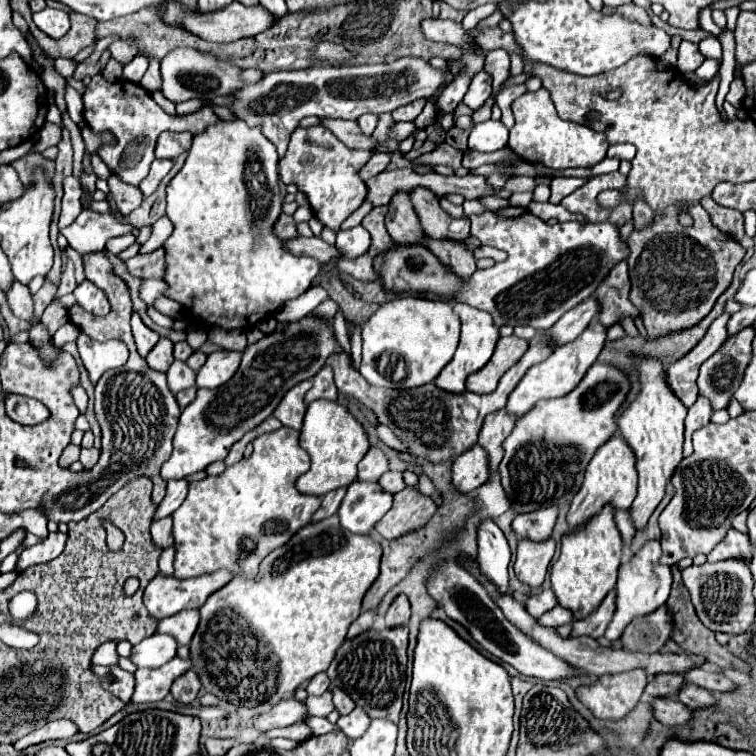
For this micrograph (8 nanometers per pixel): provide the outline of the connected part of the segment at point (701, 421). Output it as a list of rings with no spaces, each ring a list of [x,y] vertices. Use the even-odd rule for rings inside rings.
[[[699,396],[697,402],[689,408],[685,418],[685,444],[683,444],[683,456],[691,454],[691,434],[703,426],[709,424],[711,418],[711,404],[707,398]]]

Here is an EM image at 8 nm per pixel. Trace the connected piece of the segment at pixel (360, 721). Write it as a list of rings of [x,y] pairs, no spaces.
[[[355,708],[351,714],[341,716],[341,718],[337,720],[339,730],[341,730],[349,740],[355,740],[355,738],[363,736],[365,730],[369,728],[369,724],[371,724],[371,718],[363,712],[363,708]]]

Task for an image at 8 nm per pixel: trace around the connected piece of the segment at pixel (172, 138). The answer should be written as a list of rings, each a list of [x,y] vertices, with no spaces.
[[[165,132],[159,136],[157,140],[157,148],[155,148],[155,158],[169,158],[175,160],[181,152],[187,152],[191,148],[191,140],[193,136],[189,132]]]

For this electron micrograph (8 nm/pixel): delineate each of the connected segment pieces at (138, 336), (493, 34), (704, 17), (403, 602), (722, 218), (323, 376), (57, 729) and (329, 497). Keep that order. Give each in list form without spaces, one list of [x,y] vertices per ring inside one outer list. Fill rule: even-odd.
[[[133,314],[133,318],[131,318],[131,330],[133,330],[133,338],[135,338],[137,352],[145,358],[145,356],[151,352],[151,348],[157,344],[159,334],[153,332],[153,330],[149,330],[149,328],[141,322],[141,318],[139,318],[137,314]]]
[[[479,28],[477,34],[475,34],[475,42],[477,42],[481,48],[485,48],[485,52],[489,52],[489,50],[497,50],[497,48],[503,48],[503,50],[511,50],[511,52],[521,54],[521,52],[517,50],[517,46],[513,44],[513,42],[515,42],[513,36],[511,36],[509,32],[503,32],[501,28]]]
[[[707,7],[701,10],[699,16],[700,27],[703,30],[707,30],[707,32],[711,32],[715,38],[719,38],[721,34],[723,34],[723,28],[719,28],[715,22],[713,22],[713,18],[711,18],[711,8]]]
[[[401,594],[389,608],[387,616],[385,616],[385,622],[387,622],[387,628],[395,628],[395,626],[407,626],[409,622],[409,616],[411,616],[411,608],[409,608],[409,600],[405,598],[405,594]]]
[[[711,196],[701,198],[701,206],[709,212],[715,228],[721,228],[727,236],[733,236],[733,240],[741,242],[743,238],[743,214],[731,208],[723,208],[717,202],[713,202]]]
[[[327,366],[313,378],[313,388],[305,394],[305,402],[313,402],[317,398],[325,398],[325,400],[337,400],[337,388],[333,382],[333,370],[329,370]]]
[[[53,720],[49,724],[45,724],[43,728],[27,734],[25,738],[17,740],[13,744],[15,750],[25,750],[27,746],[33,746],[33,744],[41,744],[41,742],[47,742],[47,740],[55,740],[55,738],[61,738],[61,740],[69,740],[73,734],[77,734],[77,726],[71,722],[71,720]]]
[[[337,488],[337,490],[331,490],[329,494],[325,494],[321,508],[313,514],[313,522],[319,522],[319,520],[323,520],[323,518],[333,516],[333,514],[339,510],[339,504],[341,504],[345,492],[347,492],[347,488]]]

